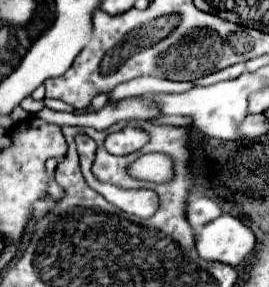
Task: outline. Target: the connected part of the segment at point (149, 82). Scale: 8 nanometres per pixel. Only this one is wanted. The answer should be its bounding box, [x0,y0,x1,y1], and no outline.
[110,77,194,99]

